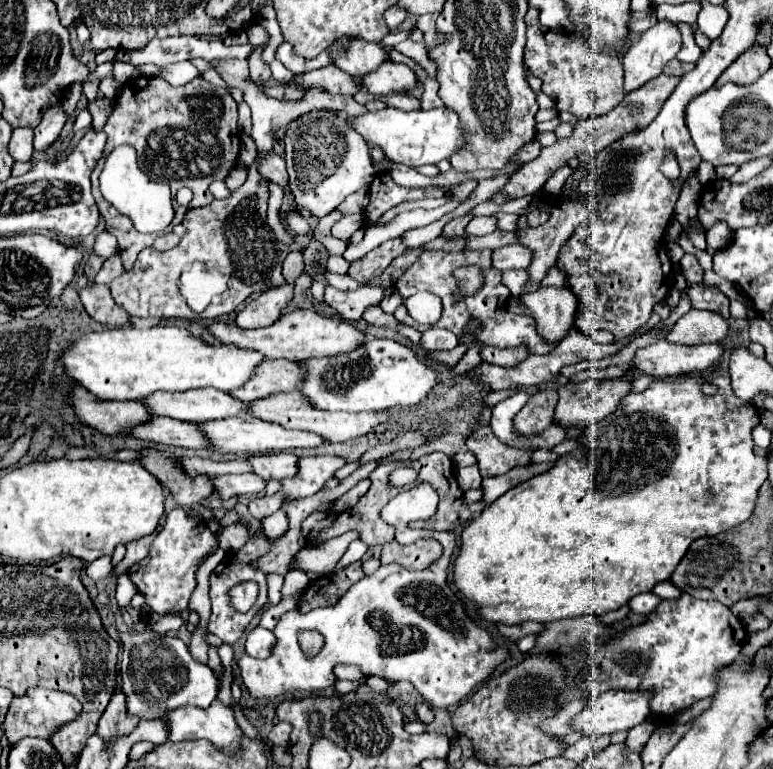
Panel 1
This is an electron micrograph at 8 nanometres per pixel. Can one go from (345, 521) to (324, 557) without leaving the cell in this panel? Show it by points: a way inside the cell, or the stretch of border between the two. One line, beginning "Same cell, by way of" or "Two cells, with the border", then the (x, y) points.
Two cells, with the border (308, 545), (313, 548), (320, 548), (330, 539), (339, 537), (351, 530), (357, 531), (359, 538)

